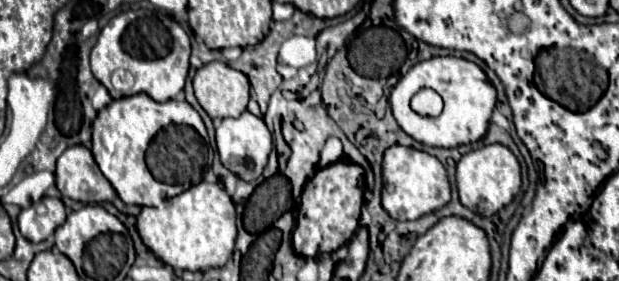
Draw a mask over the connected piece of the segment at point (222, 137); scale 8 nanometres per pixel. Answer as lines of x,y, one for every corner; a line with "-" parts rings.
247,110
239,118
223,118
221,126
217,128
215,140
217,140
217,150
219,150
223,166
229,168
233,174
237,174
239,178
243,178
247,182
261,176
261,172
263,172
265,164
267,164
267,156
269,156
269,152
273,148
271,132
265,126
263,118
253,116

